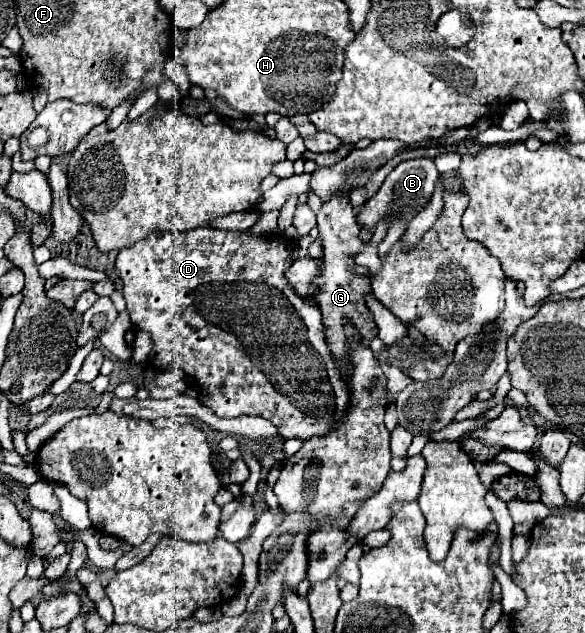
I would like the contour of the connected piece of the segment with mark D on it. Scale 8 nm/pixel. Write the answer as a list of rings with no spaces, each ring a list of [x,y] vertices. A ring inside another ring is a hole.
[[[194,228],[190,232],[164,232],[164,230],[154,230],[146,238],[138,240],[136,244],[122,248],[116,258],[116,270],[118,276],[124,284],[124,298],[126,306],[132,318],[134,328],[146,330],[152,336],[152,352],[148,354],[150,366],[158,370],[167,368],[180,368],[186,374],[194,376],[200,386],[202,386],[202,402],[210,406],[220,418],[236,418],[236,416],[262,416],[270,420],[282,438],[300,438],[300,440],[310,440],[314,436],[326,436],[330,430],[336,428],[336,422],[344,418],[348,412],[348,388],[344,386],[344,380],[340,378],[340,372],[336,370],[330,350],[326,346],[326,338],[322,334],[322,322],[320,322],[320,310],[314,306],[312,300],[300,298],[296,292],[292,292],[290,282],[284,278],[284,270],[290,266],[290,250],[292,244],[284,236],[248,236],[242,232],[228,232],[228,230],[216,230],[216,228]]]

